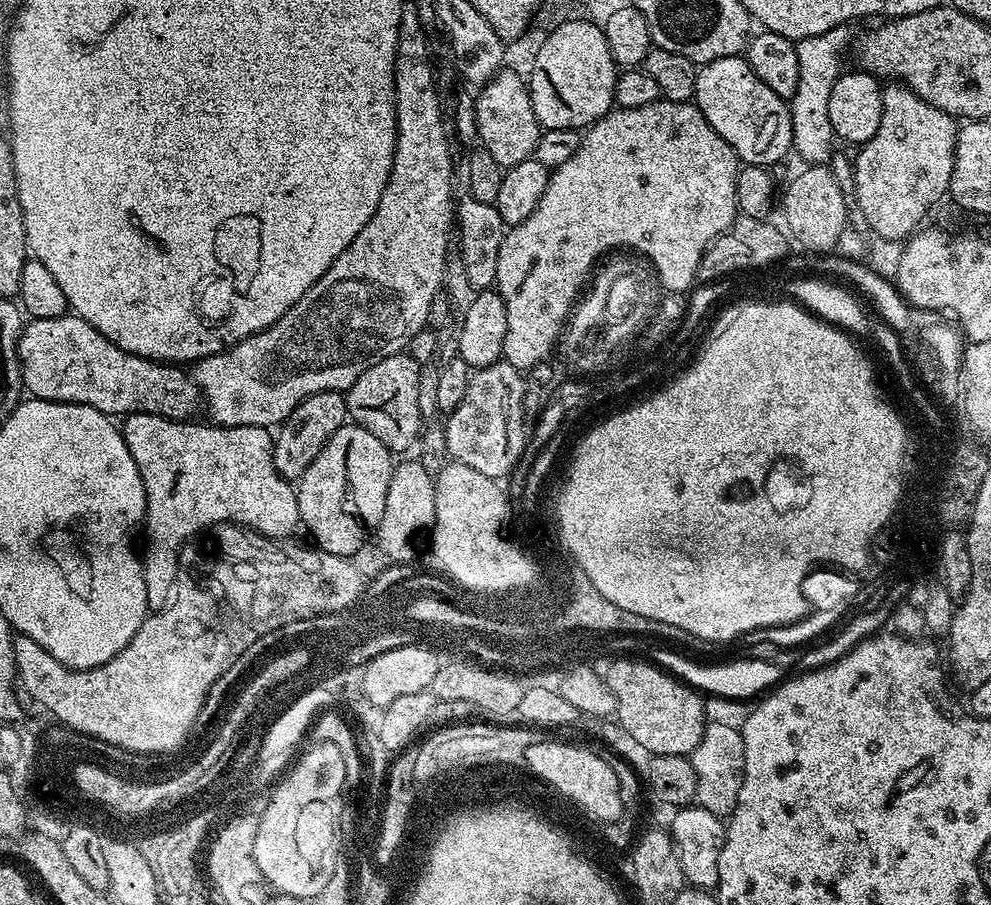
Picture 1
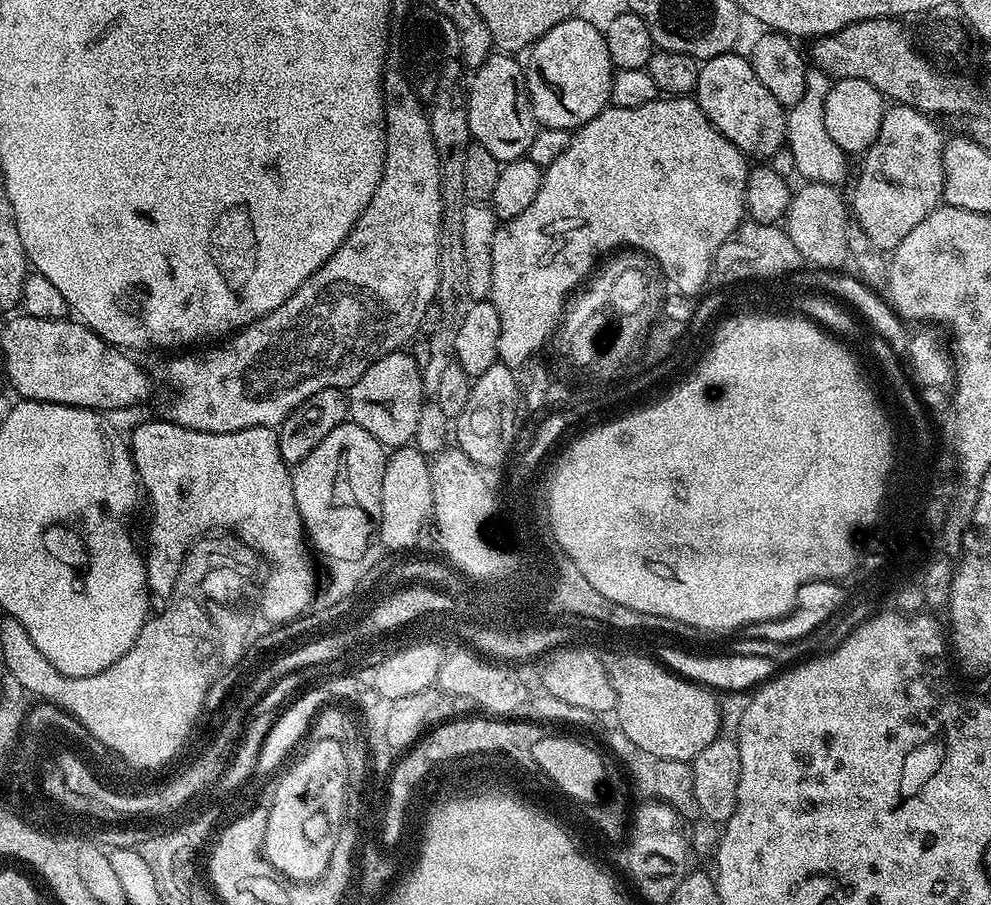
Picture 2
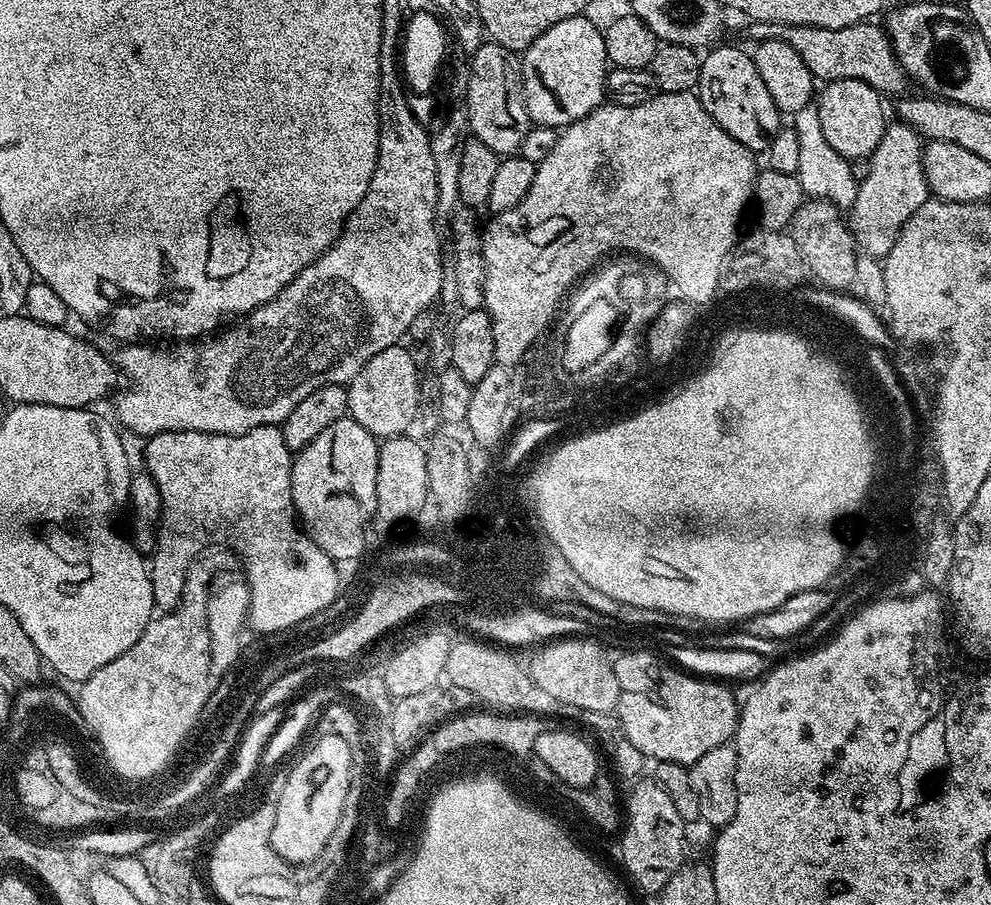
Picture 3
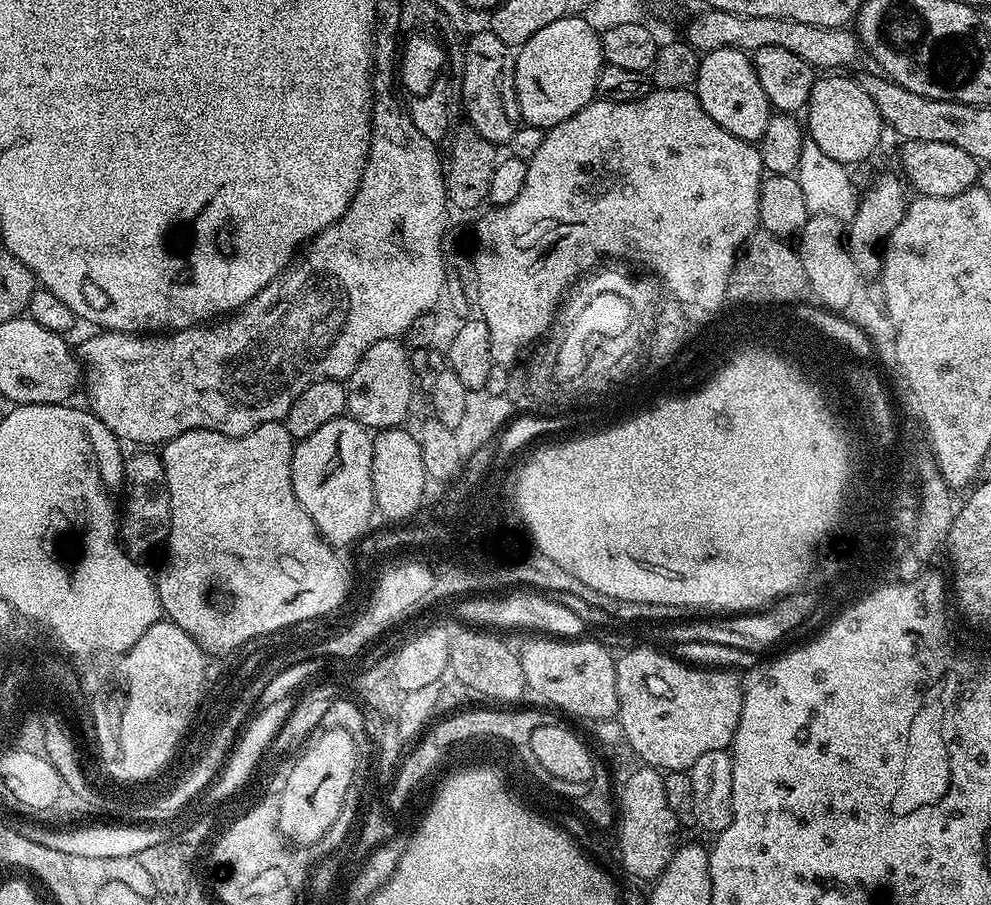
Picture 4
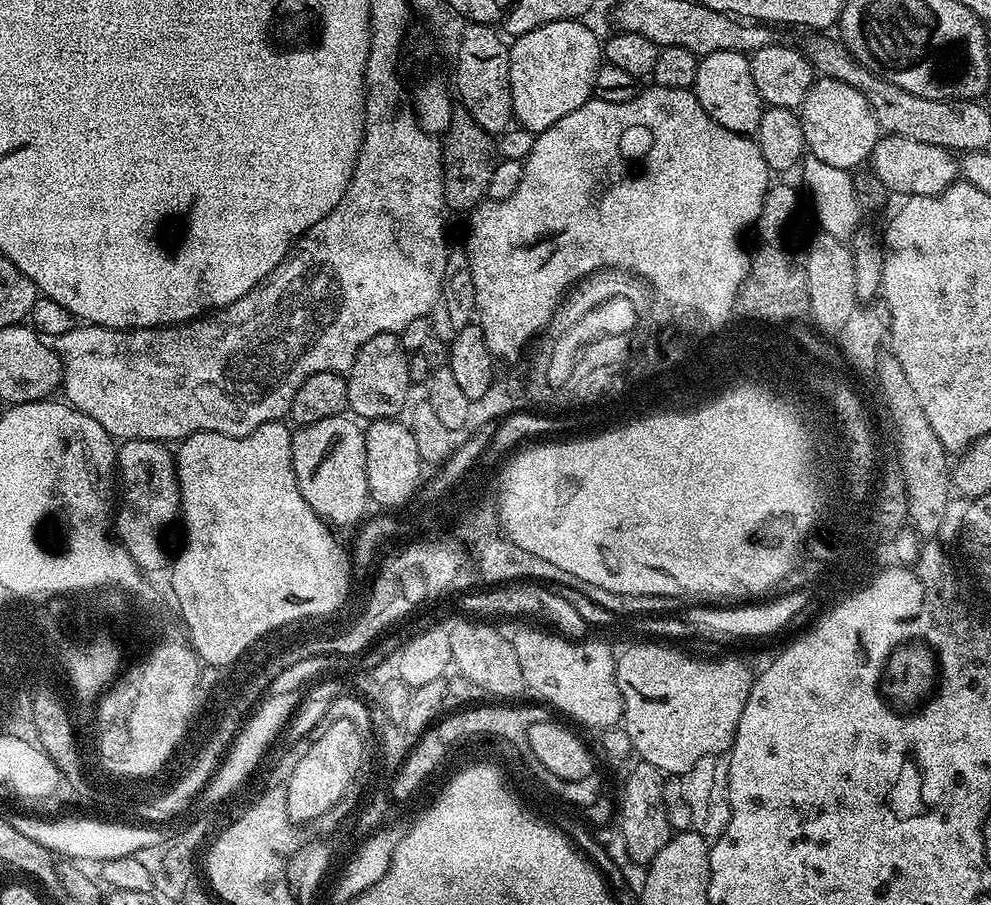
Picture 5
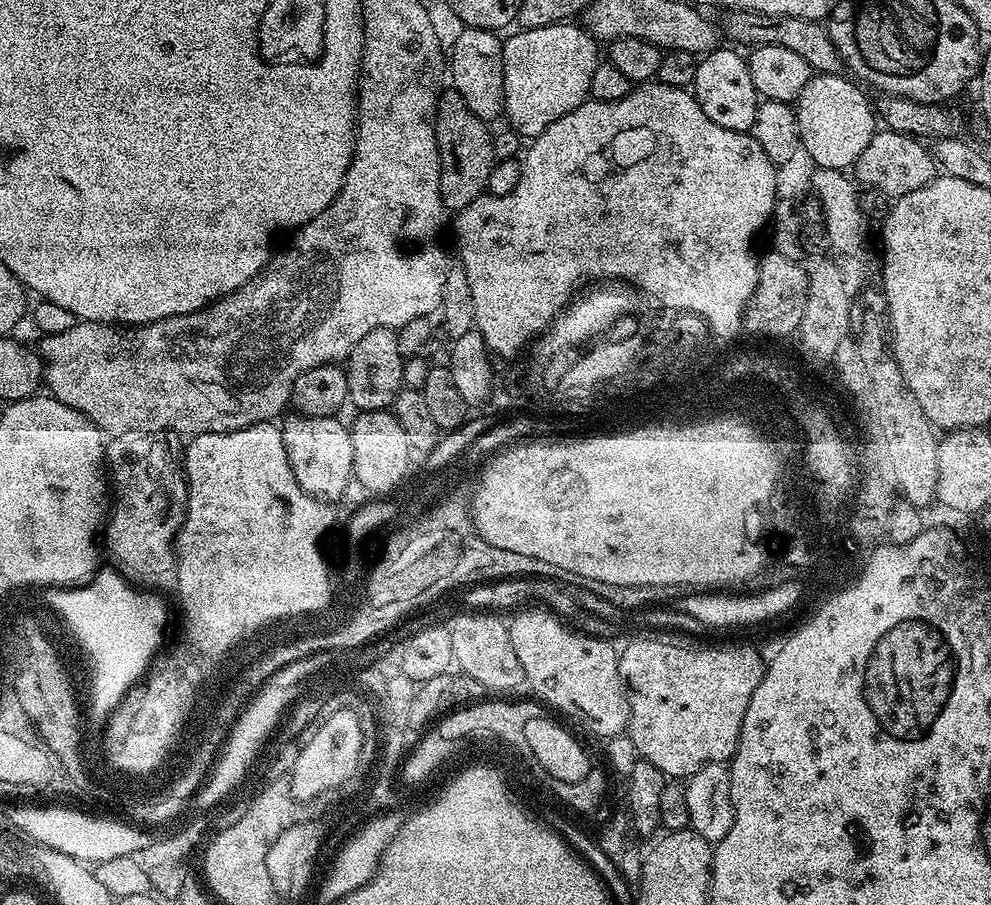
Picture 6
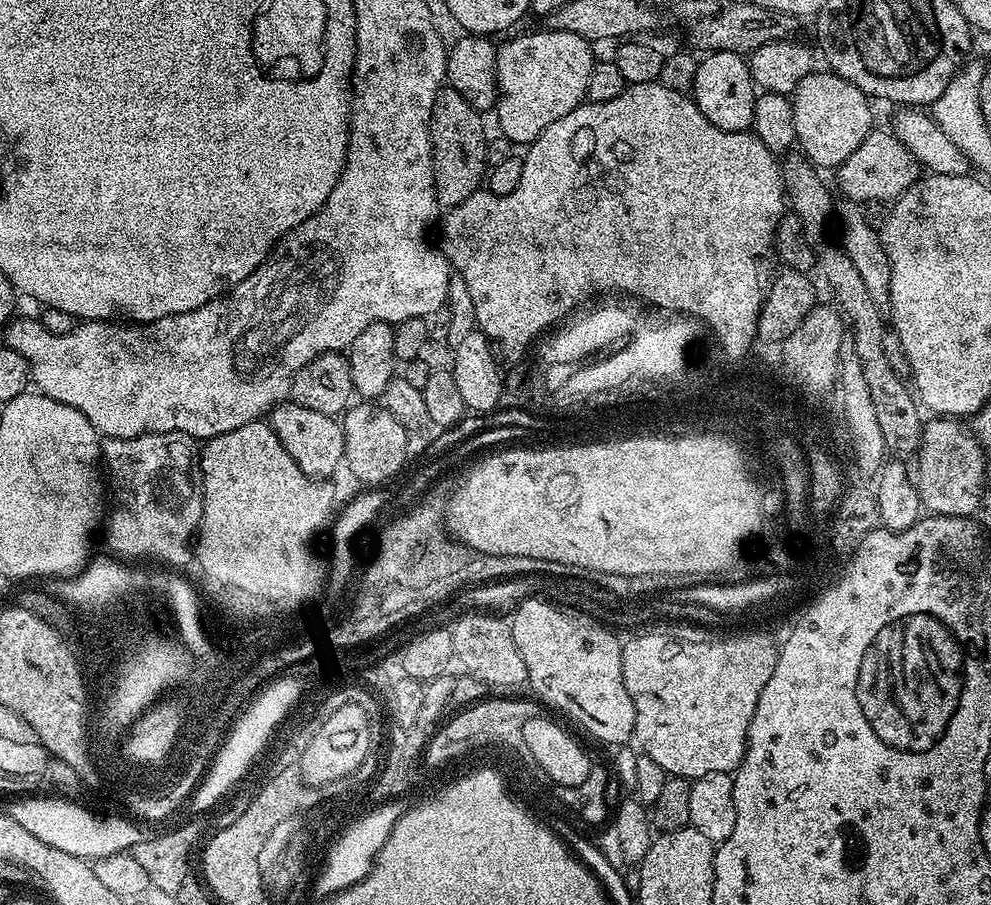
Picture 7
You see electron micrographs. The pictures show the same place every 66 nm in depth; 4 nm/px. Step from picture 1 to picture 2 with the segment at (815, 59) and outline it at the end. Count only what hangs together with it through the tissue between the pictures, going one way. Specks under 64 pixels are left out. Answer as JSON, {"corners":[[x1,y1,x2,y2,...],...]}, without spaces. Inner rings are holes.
{"corners":[[809,67,806,74,806,94,786,112,786,147,794,154,795,175,813,184,843,185,848,176,849,157,830,138,826,130,826,94,830,94,833,81,821,68]]}

